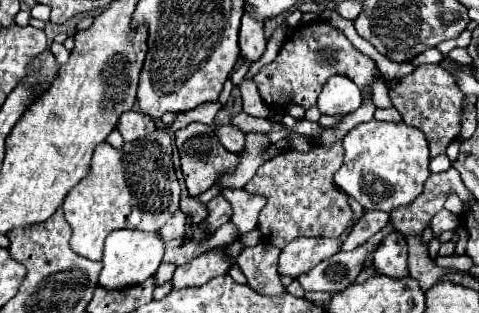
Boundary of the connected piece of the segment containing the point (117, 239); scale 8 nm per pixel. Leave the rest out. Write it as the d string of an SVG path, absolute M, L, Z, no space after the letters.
M117 229L111 231L109 237L105 239L105 249L103 249L103 269L99 275L99 285L111 289L123 289L135 283L143 283L147 277L155 275L165 251L165 241L163 237L153 231L139 231L139 229Z

